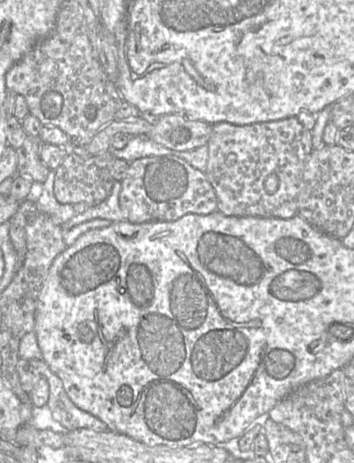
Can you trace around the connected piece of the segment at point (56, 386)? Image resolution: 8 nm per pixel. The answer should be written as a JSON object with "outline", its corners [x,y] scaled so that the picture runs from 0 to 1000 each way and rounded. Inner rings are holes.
{"outline":[[[85,775],[79,780],[138,827],[138,857],[130,873],[155,909],[192,931],[260,927],[274,933],[297,933],[308,929],[294,911],[229,886],[203,868],[181,842],[172,819],[141,799],[121,775]]]}

